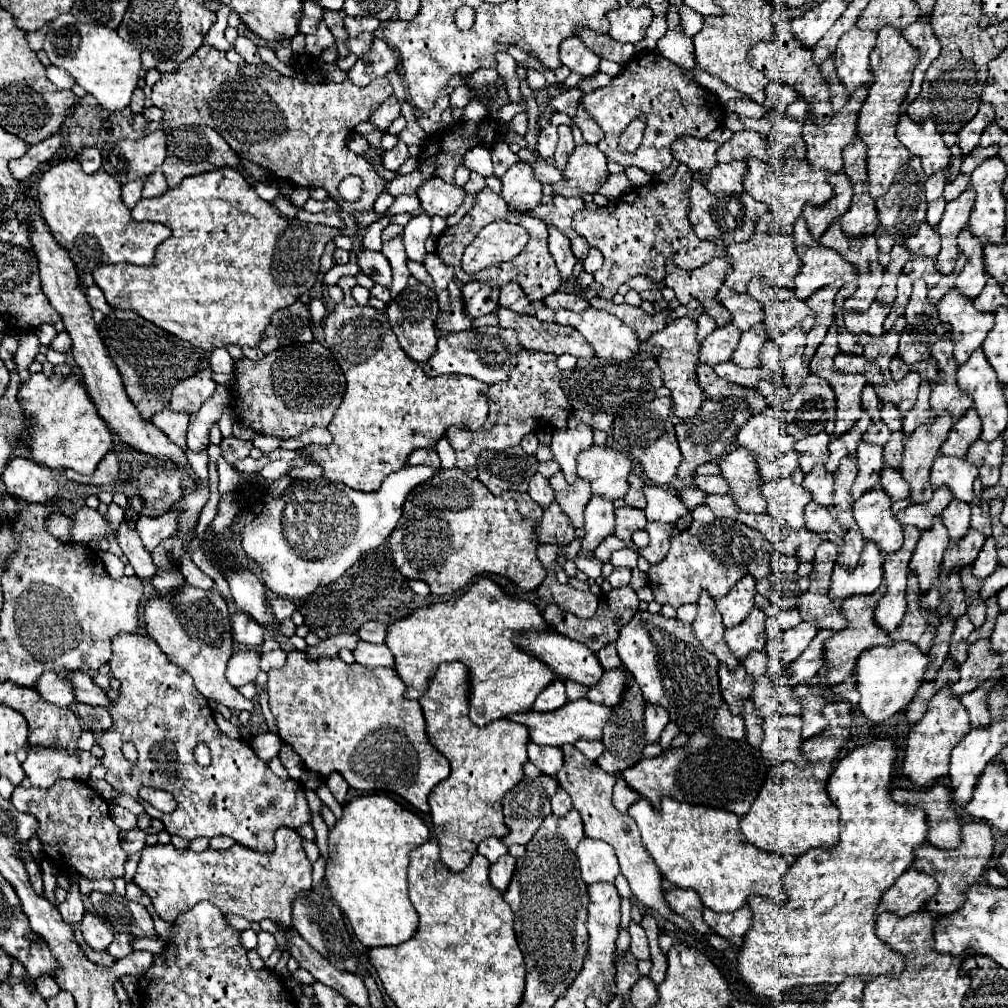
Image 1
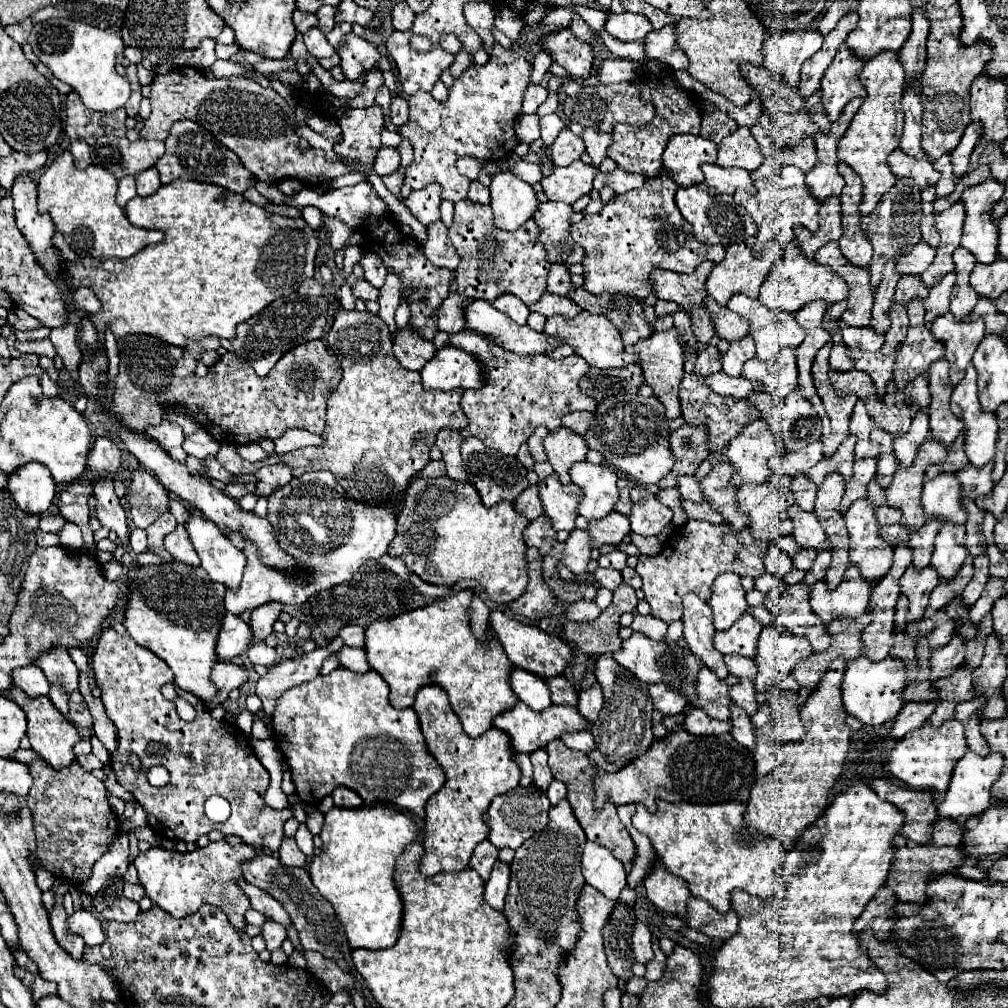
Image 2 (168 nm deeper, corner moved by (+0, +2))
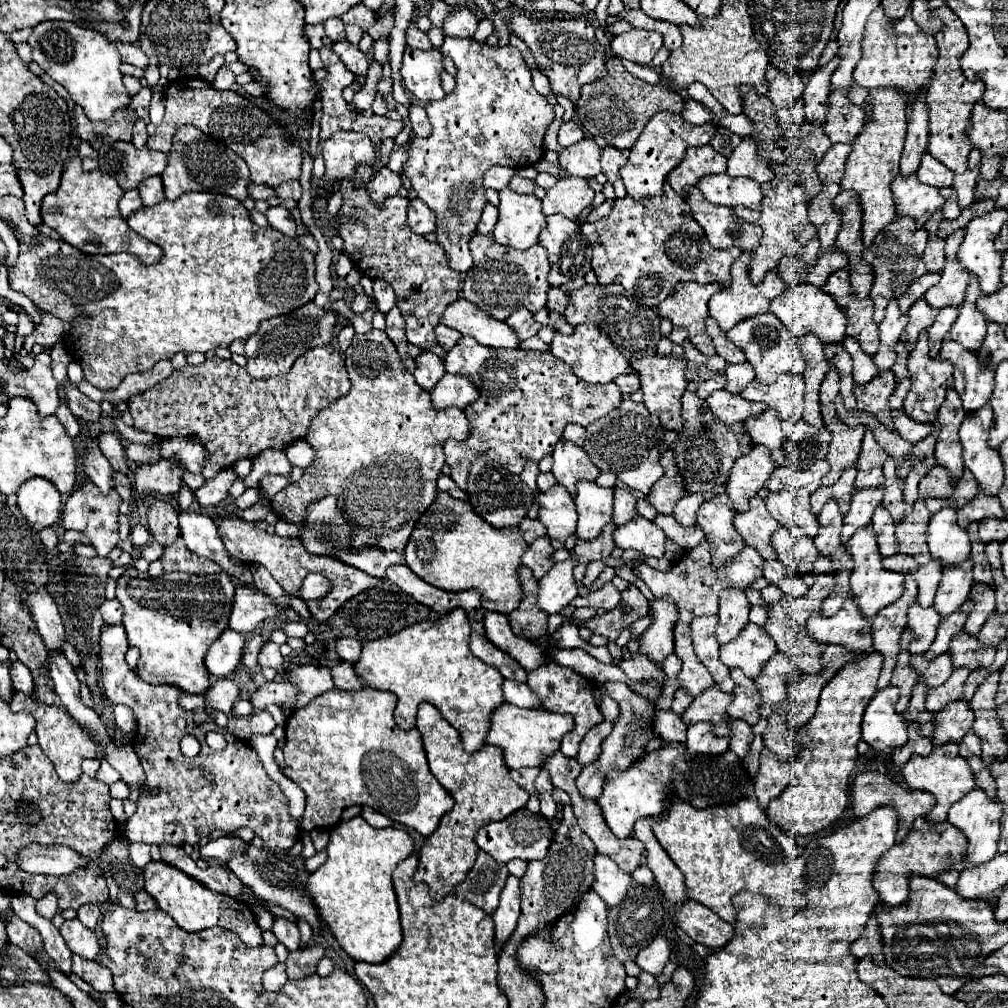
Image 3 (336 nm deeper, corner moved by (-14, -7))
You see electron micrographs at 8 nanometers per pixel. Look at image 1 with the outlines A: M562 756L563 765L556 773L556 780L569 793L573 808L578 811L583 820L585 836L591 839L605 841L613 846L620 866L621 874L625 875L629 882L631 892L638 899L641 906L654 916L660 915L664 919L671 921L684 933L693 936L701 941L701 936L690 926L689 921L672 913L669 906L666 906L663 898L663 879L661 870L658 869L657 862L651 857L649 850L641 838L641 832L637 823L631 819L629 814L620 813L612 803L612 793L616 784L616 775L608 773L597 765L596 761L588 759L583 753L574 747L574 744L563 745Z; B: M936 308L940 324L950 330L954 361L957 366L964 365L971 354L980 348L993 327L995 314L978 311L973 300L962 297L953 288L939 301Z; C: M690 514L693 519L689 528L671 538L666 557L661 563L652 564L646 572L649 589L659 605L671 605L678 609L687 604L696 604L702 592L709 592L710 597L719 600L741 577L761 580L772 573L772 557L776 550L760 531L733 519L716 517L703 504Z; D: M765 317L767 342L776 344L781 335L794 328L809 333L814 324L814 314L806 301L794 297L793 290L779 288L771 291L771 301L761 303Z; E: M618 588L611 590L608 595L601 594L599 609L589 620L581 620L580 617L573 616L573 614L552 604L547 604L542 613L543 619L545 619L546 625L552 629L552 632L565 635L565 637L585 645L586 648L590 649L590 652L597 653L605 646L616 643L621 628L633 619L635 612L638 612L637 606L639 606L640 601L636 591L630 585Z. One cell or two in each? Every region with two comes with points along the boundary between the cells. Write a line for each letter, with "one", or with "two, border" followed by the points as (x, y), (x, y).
A: one
B: one
C: one
D: one
E: one

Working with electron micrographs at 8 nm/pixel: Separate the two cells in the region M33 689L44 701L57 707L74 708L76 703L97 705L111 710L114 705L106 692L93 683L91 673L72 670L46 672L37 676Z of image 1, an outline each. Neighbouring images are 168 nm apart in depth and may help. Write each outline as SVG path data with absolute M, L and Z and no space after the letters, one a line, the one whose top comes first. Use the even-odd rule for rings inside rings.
M59 670L57 675L60 680L69 681L74 692L74 701L77 704L97 705L106 708L108 711L113 708L114 701L107 697L103 689L93 683L91 673Z
M57 672L41 673L37 676L37 681L33 683L33 689L39 693L44 701L57 705L57 707L73 709L76 706L74 692L69 681L60 680Z

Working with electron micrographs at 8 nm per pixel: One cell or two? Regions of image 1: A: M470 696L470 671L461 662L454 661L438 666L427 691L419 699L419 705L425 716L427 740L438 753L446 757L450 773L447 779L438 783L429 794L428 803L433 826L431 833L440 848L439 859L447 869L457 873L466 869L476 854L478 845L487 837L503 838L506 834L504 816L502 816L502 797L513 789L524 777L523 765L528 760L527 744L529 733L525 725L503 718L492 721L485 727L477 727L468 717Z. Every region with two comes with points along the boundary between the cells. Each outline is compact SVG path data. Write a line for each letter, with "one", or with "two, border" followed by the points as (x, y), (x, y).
A: one

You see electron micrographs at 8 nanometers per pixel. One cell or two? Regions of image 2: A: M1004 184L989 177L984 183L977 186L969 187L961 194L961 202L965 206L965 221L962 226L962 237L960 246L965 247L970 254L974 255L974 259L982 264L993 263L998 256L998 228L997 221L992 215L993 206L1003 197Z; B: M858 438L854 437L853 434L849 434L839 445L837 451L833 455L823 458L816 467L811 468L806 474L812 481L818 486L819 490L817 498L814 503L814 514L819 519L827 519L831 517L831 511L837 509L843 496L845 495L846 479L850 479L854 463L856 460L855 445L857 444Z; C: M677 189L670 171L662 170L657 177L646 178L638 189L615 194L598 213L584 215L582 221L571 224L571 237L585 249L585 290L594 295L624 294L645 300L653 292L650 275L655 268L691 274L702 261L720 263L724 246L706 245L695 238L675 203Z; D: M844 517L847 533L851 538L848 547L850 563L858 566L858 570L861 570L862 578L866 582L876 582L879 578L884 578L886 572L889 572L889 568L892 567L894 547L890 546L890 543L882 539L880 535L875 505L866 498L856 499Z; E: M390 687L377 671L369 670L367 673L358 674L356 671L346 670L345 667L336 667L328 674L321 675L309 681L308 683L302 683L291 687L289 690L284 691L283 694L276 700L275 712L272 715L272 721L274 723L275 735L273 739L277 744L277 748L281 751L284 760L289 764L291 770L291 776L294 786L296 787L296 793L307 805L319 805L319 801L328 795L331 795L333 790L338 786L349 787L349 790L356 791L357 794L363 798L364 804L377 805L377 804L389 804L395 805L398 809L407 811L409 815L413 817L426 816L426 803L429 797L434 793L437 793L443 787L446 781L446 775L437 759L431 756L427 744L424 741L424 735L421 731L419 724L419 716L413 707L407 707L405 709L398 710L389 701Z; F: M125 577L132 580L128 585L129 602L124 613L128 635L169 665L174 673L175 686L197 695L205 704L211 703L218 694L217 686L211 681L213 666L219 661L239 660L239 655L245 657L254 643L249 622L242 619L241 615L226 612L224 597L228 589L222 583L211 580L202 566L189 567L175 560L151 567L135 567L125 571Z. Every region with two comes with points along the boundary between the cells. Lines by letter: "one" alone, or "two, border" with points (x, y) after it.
A: one
B: two, border (845, 479), (836, 471), (829, 472), (820, 482), (819, 486)
C: one
D: one
E: one
F: two, border (226, 612), (221, 619), (220, 630), (216, 639), (216, 655), (219, 660)

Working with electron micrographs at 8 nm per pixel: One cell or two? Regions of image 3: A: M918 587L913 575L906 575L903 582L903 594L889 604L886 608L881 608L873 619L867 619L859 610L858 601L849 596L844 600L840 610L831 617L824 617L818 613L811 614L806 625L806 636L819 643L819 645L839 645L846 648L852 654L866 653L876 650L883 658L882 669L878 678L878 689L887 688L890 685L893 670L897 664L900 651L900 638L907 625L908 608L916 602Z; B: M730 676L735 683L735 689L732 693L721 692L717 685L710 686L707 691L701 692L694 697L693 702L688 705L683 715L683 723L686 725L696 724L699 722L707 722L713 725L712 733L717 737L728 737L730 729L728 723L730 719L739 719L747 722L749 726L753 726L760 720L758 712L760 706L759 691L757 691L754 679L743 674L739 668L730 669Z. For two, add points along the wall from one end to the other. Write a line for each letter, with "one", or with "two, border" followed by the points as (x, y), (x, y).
A: two, border (870, 619), (870, 636), (874, 649)
B: two, border (732, 693), (732, 699), (725, 711), (729, 719)

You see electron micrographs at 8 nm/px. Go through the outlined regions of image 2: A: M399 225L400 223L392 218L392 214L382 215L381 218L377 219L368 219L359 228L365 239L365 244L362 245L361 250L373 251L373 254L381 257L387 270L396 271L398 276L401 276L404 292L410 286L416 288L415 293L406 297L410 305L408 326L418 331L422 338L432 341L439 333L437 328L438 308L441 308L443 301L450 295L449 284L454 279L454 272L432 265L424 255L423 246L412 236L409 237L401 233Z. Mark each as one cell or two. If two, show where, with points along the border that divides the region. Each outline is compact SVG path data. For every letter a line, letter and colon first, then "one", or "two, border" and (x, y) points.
A: one

